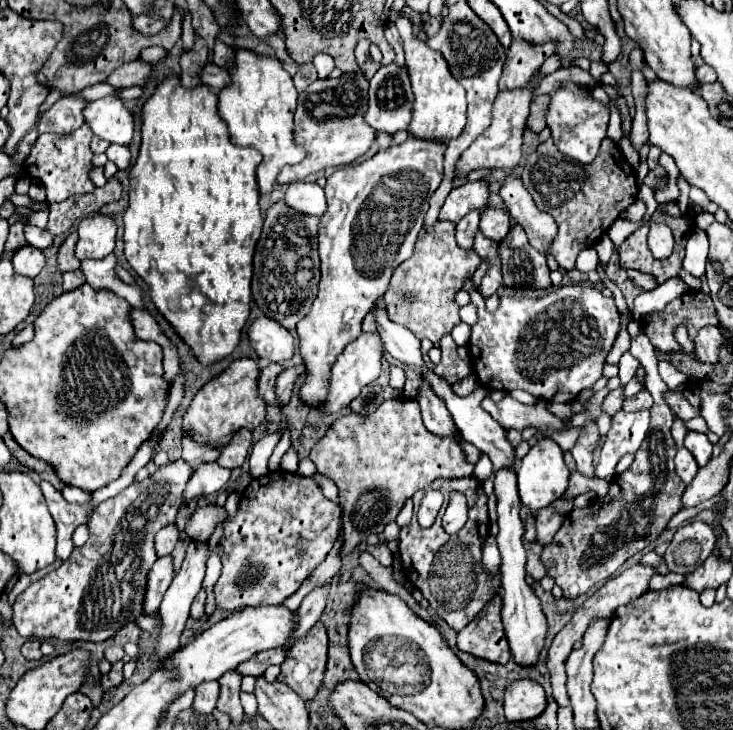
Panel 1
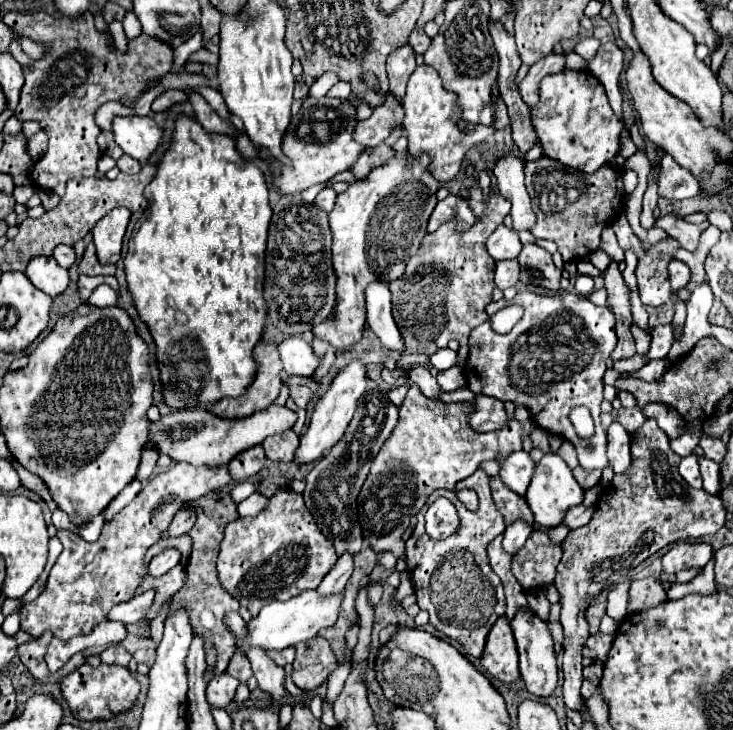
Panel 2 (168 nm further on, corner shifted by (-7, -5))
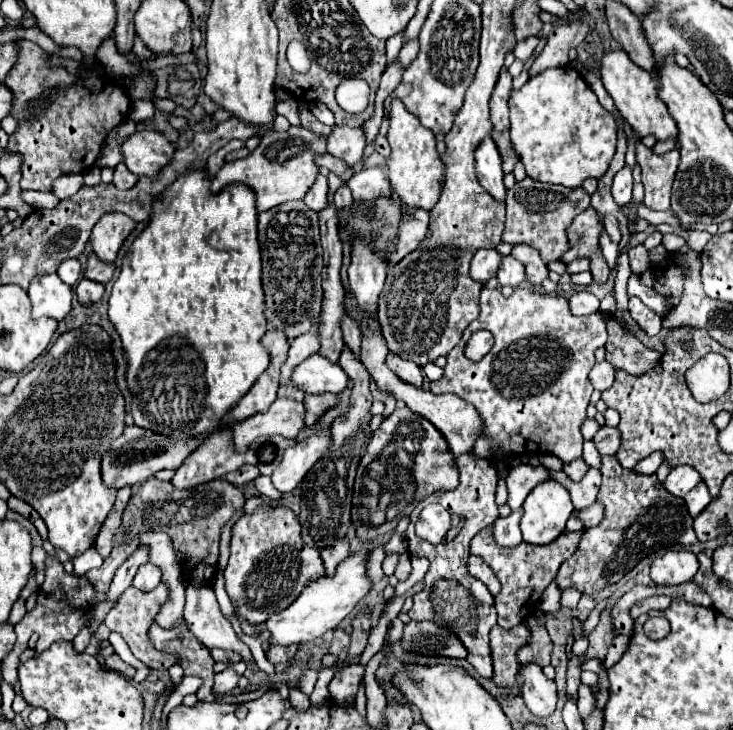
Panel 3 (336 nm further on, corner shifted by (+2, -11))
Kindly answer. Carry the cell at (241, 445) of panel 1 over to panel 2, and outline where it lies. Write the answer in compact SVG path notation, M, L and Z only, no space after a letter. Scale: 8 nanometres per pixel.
M261 445L247 449L245 453L239 453L231 463L229 463L229 473L233 481L241 483L247 481L249 477L257 475L265 467L265 451Z

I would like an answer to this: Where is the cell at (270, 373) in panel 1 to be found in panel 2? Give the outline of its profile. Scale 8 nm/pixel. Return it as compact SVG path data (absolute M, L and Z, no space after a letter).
M289 377L287 383L291 389L291 397L295 399L295 403L299 407L307 407L307 403L319 391L319 383L315 379L307 379L307 377Z

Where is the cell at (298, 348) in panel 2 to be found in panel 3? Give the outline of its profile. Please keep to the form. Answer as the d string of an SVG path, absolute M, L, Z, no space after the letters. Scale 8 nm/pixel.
M314 353L294 367L292 383L304 393L340 393L348 383L348 375L344 375L338 363Z

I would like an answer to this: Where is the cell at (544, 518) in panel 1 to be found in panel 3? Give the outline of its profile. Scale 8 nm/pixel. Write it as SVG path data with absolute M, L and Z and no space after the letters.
M592 503L590 507L586 509L580 509L578 515L576 515L584 527L592 527L592 525L598 525L602 521L602 505L600 503Z

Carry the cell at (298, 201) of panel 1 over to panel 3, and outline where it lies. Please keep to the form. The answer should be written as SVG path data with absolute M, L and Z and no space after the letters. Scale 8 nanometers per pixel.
M320 175L318 183L314 183L314 187L310 187L310 191L304 197L304 203L312 211L318 211L318 213L328 205L328 179L324 175Z

